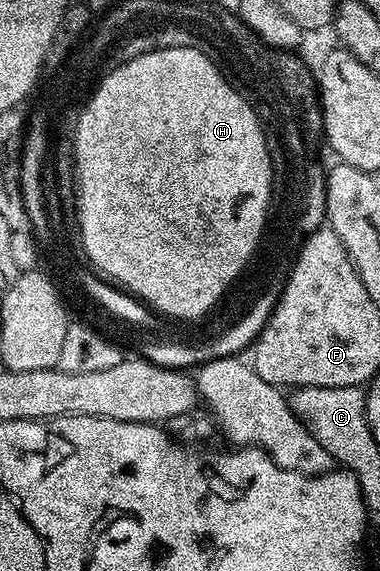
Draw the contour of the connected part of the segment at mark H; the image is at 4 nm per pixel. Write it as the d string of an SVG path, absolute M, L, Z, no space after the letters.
M157 49L148 55L140 55L140 59L118 65L102 78L103 81L97 82L96 88L81 106L75 127L76 220L85 256L99 274L141 299L151 310L159 309L170 317L205 318L210 309L208 302L221 293L226 281L230 281L234 273L238 273L242 261L246 261L247 245L254 245L254 237L258 237L258 225L265 225L270 211L274 176L266 130L258 121L255 106L250 106L242 98L243 94L231 85L229 79L219 71L218 65L202 49Z

